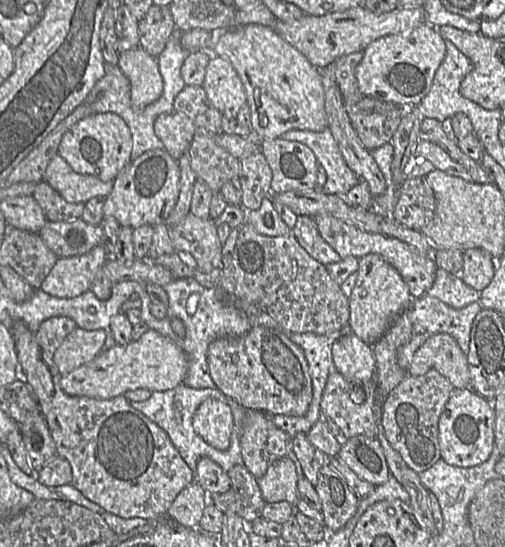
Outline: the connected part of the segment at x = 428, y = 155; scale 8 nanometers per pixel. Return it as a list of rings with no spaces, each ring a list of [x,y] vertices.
[[[419,139],[415,147],[414,157],[417,157],[417,159],[427,159],[435,168],[449,175],[458,176],[473,182],[466,168],[454,161],[444,148],[434,142]]]

